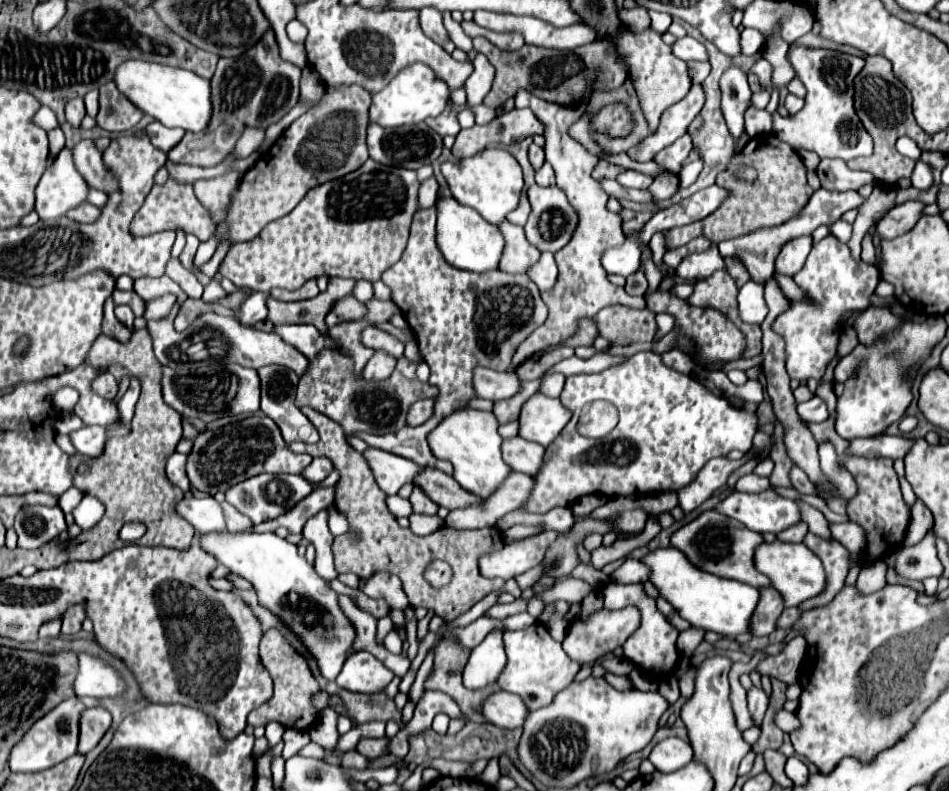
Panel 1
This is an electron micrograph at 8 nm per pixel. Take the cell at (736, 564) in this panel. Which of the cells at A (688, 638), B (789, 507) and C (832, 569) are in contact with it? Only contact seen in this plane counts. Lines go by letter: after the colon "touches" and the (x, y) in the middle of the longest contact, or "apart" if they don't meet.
A: apart
B: touches (737, 520)
C: apart

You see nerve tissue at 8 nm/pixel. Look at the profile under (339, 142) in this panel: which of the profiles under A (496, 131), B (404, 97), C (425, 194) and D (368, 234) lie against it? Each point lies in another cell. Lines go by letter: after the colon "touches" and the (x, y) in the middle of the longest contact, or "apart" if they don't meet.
A: apart
B: touches (369, 109)
C: apart
D: touches (299, 203)

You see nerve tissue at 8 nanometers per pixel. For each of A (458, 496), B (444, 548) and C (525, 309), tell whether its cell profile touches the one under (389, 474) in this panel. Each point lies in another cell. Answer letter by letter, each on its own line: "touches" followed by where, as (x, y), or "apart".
A: touches (418, 474)
B: touches (373, 475)
C: touches (397, 455)

